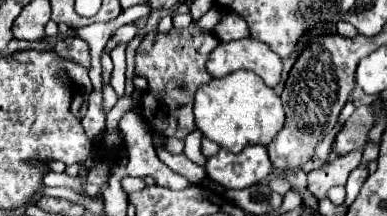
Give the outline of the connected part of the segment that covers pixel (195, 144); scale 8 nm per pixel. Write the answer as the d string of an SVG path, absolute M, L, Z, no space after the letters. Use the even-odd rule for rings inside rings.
M199 131L189 133L189 137L185 139L185 151L183 151L183 153L185 153L193 163L205 167L207 157L201 153L201 139L203 139L203 135L201 135Z

